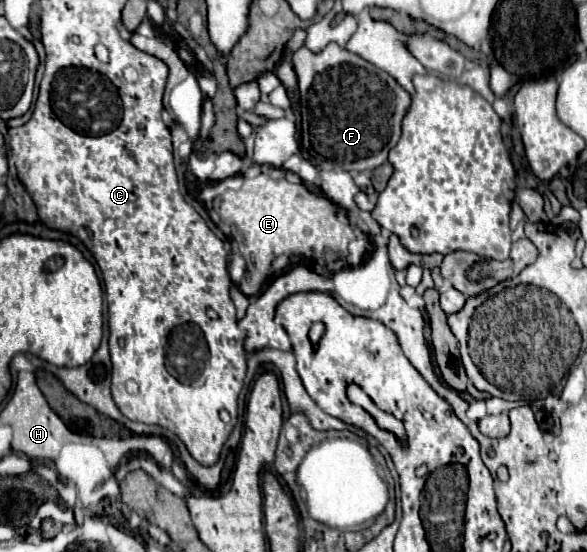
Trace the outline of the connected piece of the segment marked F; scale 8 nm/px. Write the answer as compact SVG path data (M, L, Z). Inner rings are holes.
M338 45L320 53L300 47L294 53L294 71L300 89L302 149L308 151L312 161L336 163L346 171L380 167L400 139L400 125L412 103L408 91L386 71Z

